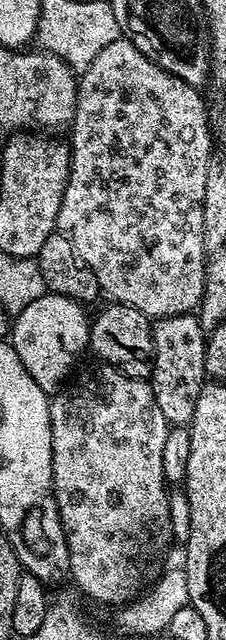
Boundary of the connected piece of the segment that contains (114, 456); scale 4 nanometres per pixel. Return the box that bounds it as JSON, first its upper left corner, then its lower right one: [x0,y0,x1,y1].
[49,363,171,607]

